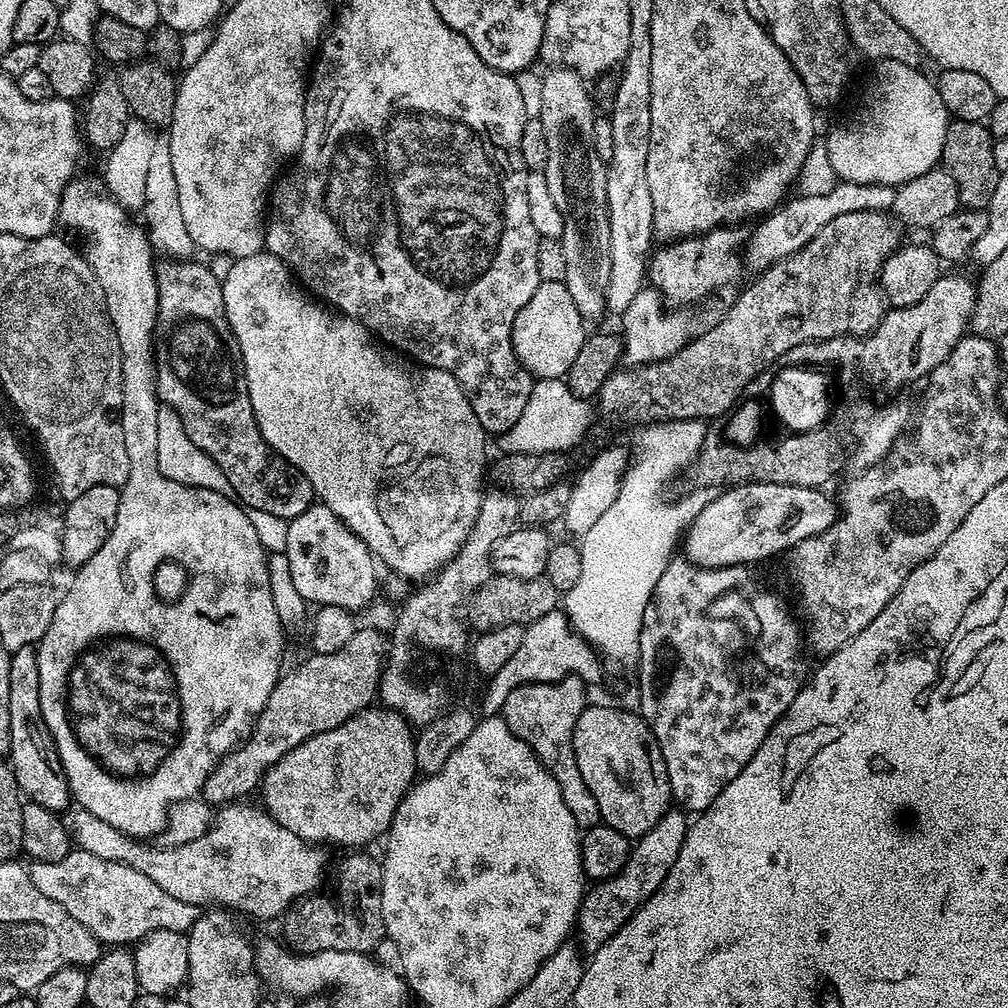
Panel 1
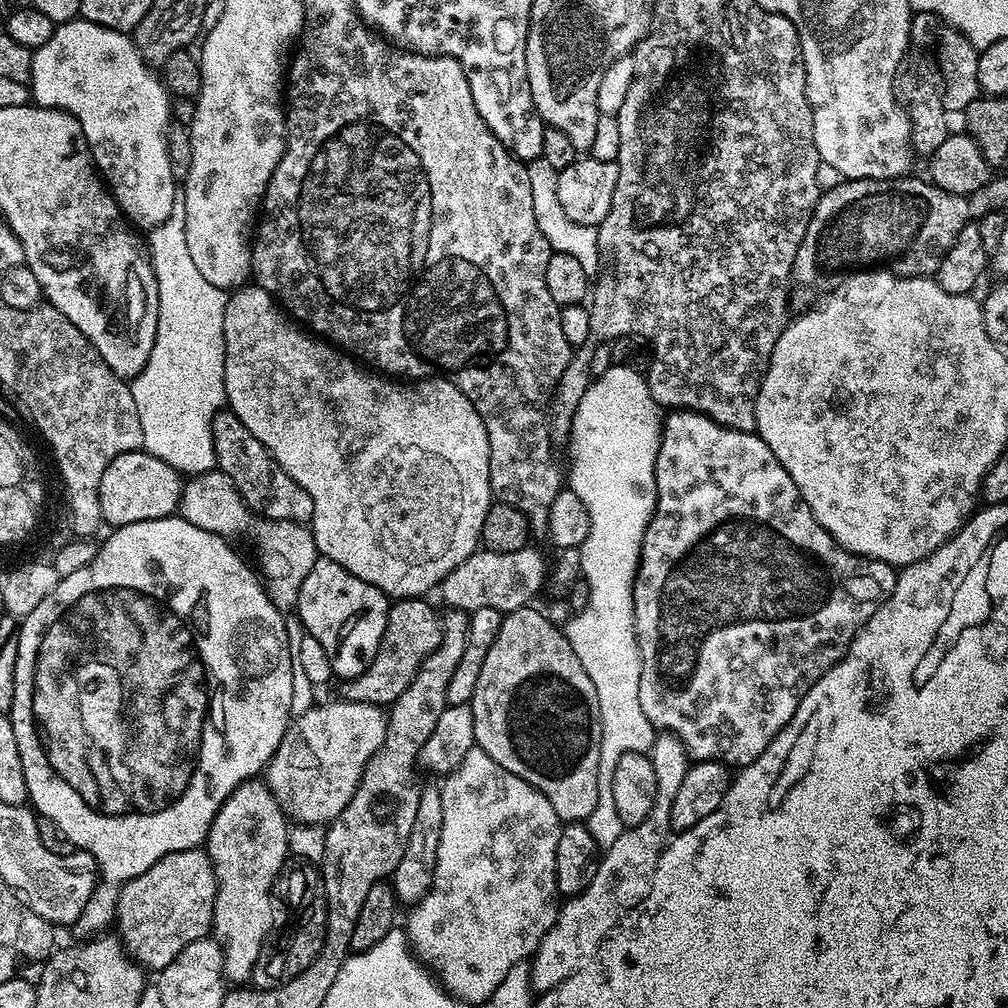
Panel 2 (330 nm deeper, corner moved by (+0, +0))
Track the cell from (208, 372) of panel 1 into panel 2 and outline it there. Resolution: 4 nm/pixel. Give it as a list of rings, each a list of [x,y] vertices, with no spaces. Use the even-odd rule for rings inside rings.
[[[221,410],[212,419],[212,437],[219,470],[233,480],[234,486],[257,513],[272,520],[311,521],[314,502],[282,466],[268,453],[266,446],[258,442],[242,426],[242,422],[230,410]]]

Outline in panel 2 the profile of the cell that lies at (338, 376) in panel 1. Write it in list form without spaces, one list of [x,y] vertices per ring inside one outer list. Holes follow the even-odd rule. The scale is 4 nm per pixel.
[[[255,282],[237,287],[224,301],[224,395],[227,407],[240,419],[242,426],[246,426],[248,433],[266,446],[278,466],[282,466],[282,470],[286,470],[286,474],[290,474],[290,478],[294,478],[294,482],[310,494],[314,502],[310,529],[317,553],[323,559],[338,562],[338,566],[350,570],[354,578],[370,582],[370,586],[382,590],[389,598],[420,598],[428,594],[424,592],[439,586],[458,565],[466,562],[466,558],[473,556],[481,547],[482,522],[486,522],[486,510],[490,510],[494,502],[490,486],[490,438],[478,410],[455,380],[440,375],[429,380],[416,380],[413,384],[395,384],[392,381],[395,379],[375,371],[367,372],[363,366],[339,347],[293,323],[276,297]]]

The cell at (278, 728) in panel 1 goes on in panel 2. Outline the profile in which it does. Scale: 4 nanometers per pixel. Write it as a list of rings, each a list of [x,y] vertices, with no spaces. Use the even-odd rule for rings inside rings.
[[[400,598],[389,607],[382,642],[363,674],[343,685],[343,699],[391,706],[398,694],[402,694],[402,690],[410,686],[421,662],[438,646],[444,629],[441,613],[436,613],[426,601],[424,598]]]

